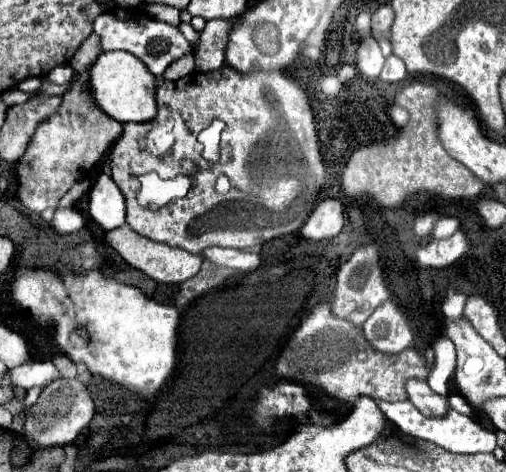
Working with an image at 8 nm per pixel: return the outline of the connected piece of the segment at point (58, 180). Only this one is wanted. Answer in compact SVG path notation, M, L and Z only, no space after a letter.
M90 34L76 50L70 66L74 70L72 86L62 96L60 108L48 116L28 142L28 150L16 164L18 200L34 214L42 214L46 208L56 208L60 198L84 178L84 174L104 156L104 152L120 138L122 124L110 118L94 100L88 84L88 68L102 54L100 36Z

